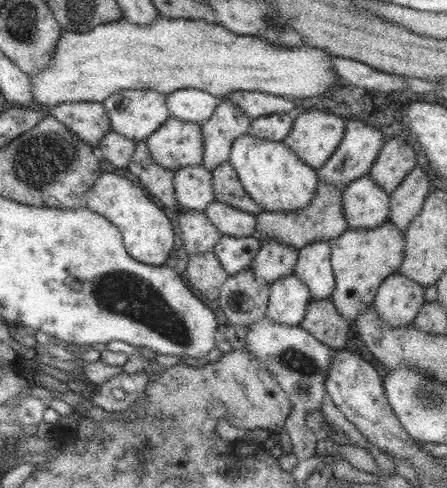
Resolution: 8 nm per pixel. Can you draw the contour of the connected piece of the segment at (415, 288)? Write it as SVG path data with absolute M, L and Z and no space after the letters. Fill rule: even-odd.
M393 273L379 286L374 302L383 327L412 325L425 301L426 287Z

